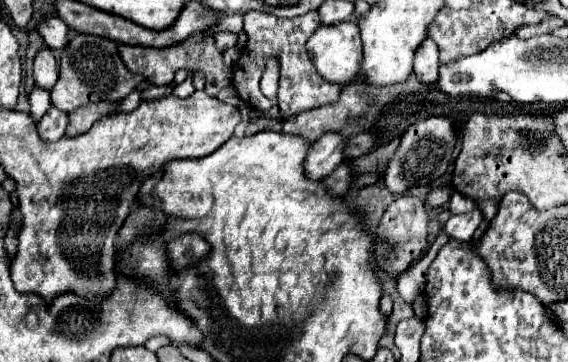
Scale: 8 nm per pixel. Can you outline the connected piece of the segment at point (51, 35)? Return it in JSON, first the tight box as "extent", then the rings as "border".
{"extent":[35,16,69,48],"border":[[[57,16],[45,18],[45,20],[37,22],[35,30],[43,38],[47,48],[63,48],[63,46],[67,46],[69,28],[67,28],[67,24],[63,24],[61,18],[57,18]]]}

